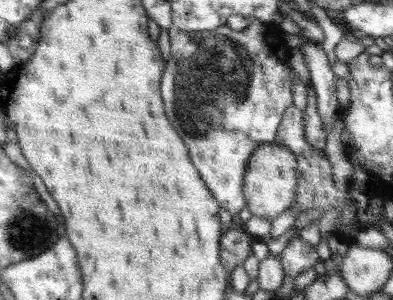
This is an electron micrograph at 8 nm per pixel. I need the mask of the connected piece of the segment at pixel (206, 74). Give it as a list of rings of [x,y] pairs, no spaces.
[[[258,19],[250,20],[243,30],[230,27],[218,27],[210,31],[187,33],[177,28],[168,30],[171,58],[178,64],[174,74],[162,76],[162,100],[166,106],[166,116],[170,124],[180,132],[184,140],[192,165],[198,170],[205,186],[216,199],[220,208],[239,214],[246,207],[242,192],[244,173],[248,159],[256,148],[265,143],[273,143],[283,114],[292,106],[292,75],[288,63],[290,47],[282,40],[283,30],[280,24],[268,24]]]

